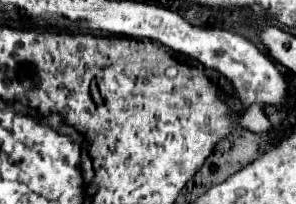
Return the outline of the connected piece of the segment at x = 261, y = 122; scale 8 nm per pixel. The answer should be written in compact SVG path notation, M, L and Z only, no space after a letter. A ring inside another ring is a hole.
M257 104L245 108L243 116L239 118L239 124L245 126L245 128L253 132L253 134L267 134L267 132L273 128L273 124L267 120L263 108L257 106Z

